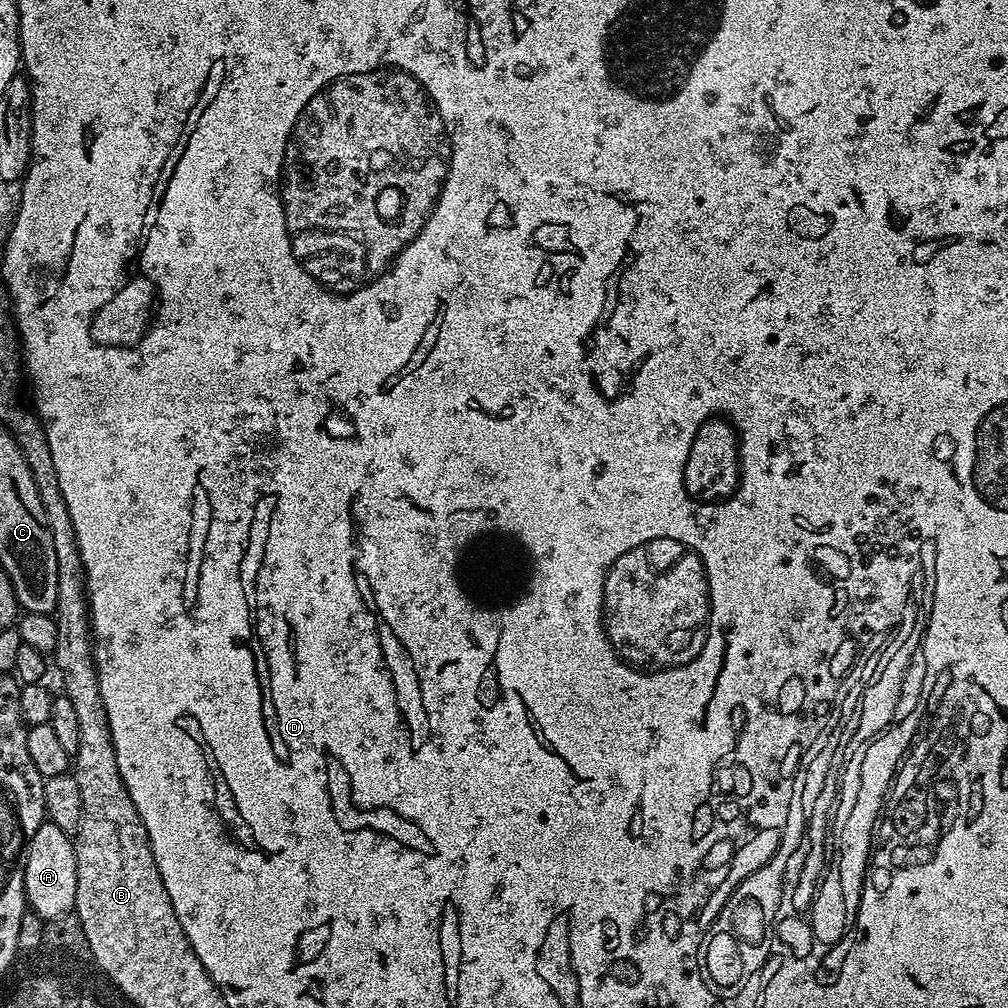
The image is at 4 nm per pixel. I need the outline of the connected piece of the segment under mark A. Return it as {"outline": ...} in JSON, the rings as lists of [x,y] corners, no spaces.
{"outline":[[[51,822],[34,830],[24,853],[24,899],[44,922],[67,917],[76,906],[76,846],[73,837]]]}

